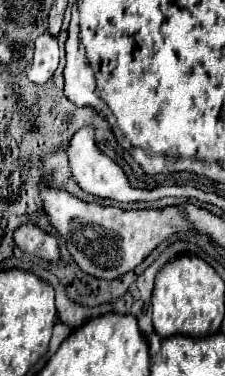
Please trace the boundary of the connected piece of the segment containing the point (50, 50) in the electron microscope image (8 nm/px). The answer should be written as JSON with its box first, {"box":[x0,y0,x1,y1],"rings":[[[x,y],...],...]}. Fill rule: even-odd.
{"box":[26,32,58,84],"rings":[[[48,32],[34,42],[34,60],[26,68],[32,84],[46,84],[58,68],[58,40]]]}

